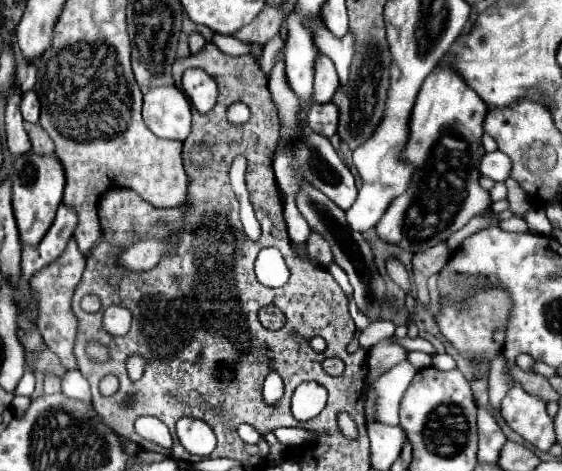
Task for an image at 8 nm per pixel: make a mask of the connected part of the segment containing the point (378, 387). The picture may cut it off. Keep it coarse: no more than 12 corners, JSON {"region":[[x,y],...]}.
{"region":[[407,360],[373,382],[377,422],[399,424],[399,400],[417,370]]}

